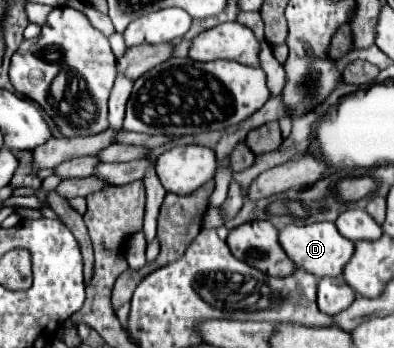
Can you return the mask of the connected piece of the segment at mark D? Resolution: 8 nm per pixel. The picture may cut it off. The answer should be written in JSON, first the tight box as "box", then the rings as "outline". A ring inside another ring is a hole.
{"box":[279,223,353,277],"outline":[[[311,223],[311,225],[287,225],[279,231],[279,243],[285,253],[305,271],[313,273],[315,277],[341,277],[347,261],[353,255],[353,243],[343,237],[335,223]]]}

